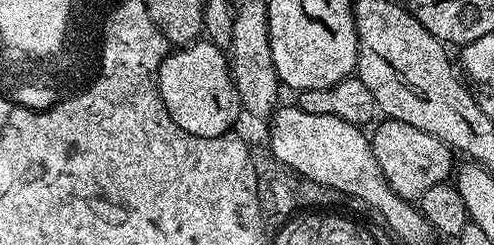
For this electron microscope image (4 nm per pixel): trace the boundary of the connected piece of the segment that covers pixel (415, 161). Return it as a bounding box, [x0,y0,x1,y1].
[370,117,454,200]

